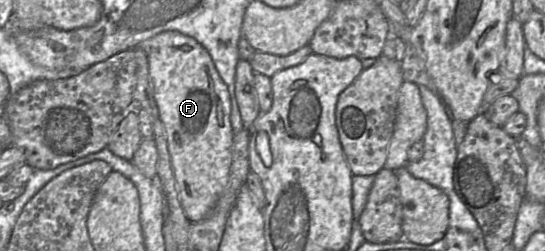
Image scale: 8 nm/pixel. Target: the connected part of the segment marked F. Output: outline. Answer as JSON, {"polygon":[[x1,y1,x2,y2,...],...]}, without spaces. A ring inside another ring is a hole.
{"polygon":[[164,31,139,46,148,58,154,100,164,126,179,198,191,223,204,219,227,187,233,130,231,100,208,51,195,39]]}

